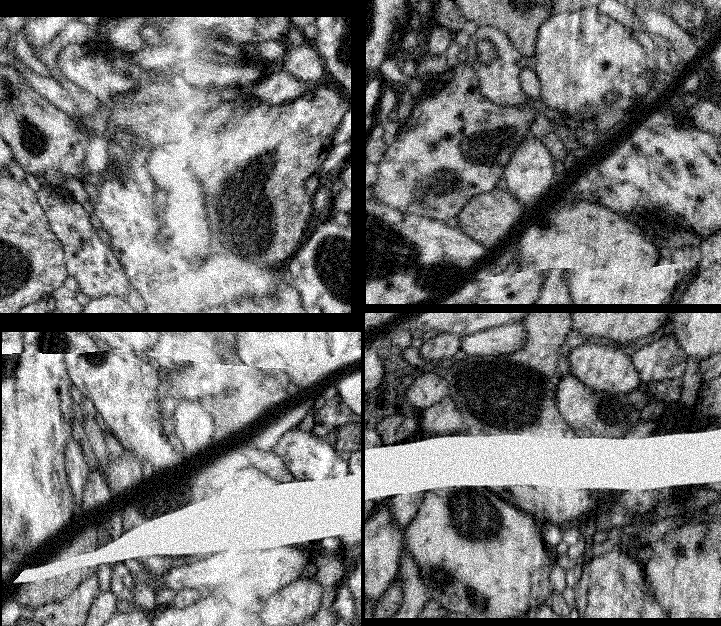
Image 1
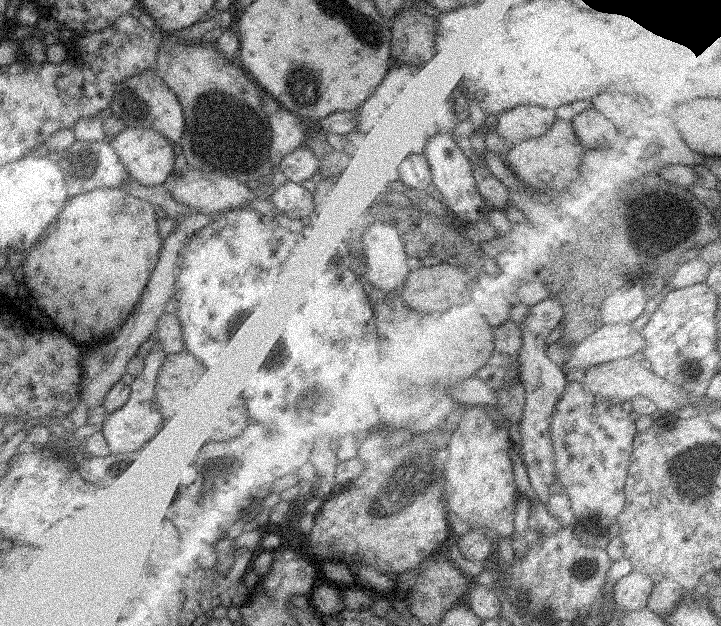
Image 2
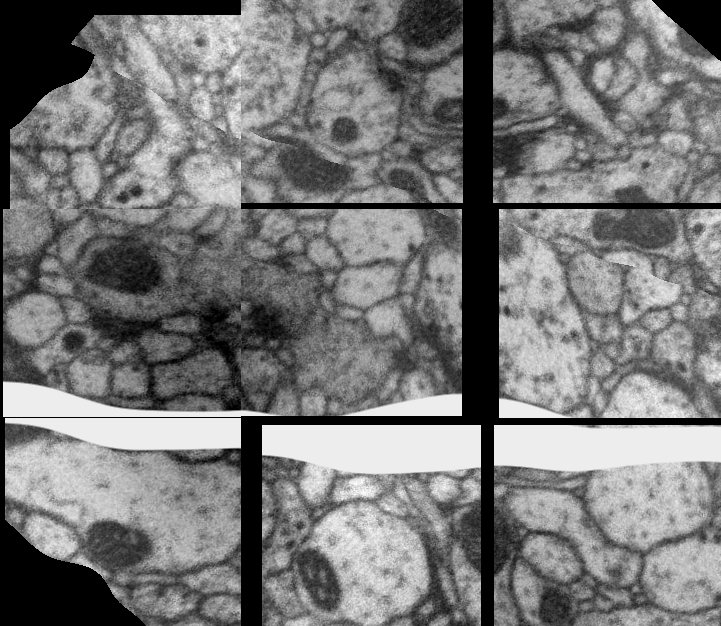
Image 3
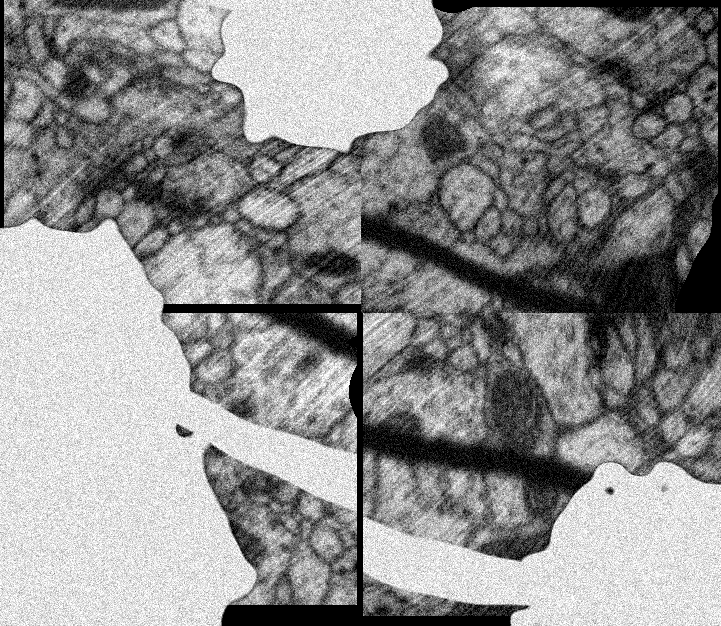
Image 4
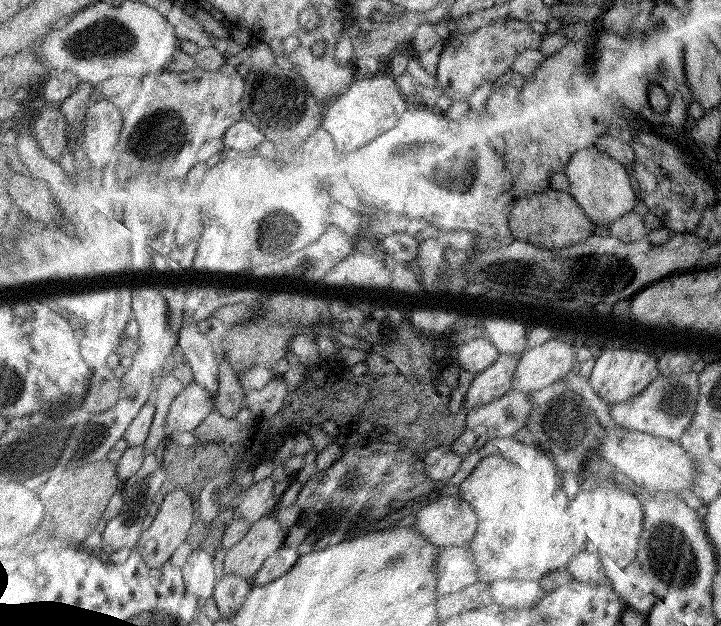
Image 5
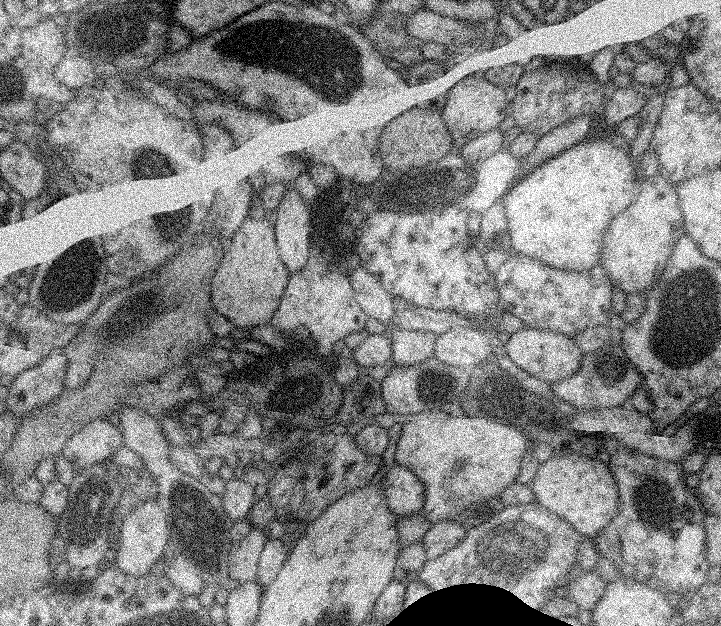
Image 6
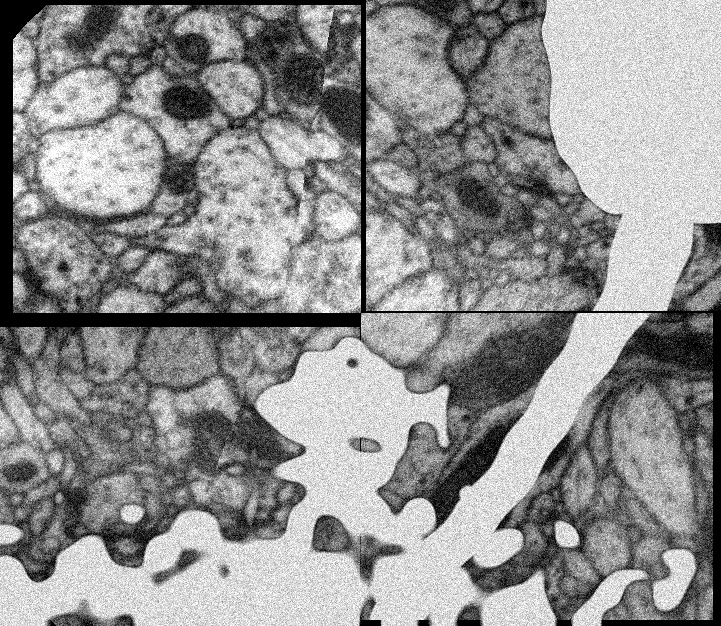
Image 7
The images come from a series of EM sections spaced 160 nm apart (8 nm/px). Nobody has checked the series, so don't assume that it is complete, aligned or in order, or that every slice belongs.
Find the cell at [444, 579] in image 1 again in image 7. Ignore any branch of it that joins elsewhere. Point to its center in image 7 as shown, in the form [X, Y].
[398, 48]

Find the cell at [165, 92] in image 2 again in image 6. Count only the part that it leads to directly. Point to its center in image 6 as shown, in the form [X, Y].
[609, 380]

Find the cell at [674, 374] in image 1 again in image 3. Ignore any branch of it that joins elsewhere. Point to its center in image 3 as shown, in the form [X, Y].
[540, 511]

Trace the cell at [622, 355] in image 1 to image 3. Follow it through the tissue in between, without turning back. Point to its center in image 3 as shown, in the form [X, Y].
[552, 557]

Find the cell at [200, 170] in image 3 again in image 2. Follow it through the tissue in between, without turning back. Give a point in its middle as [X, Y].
[607, 342]

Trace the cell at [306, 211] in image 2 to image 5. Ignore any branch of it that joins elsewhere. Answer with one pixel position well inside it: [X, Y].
[480, 355]

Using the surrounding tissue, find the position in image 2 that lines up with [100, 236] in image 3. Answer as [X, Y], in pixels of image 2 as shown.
[698, 238]

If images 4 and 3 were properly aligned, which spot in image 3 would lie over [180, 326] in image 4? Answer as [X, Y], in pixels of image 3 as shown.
[598, 559]

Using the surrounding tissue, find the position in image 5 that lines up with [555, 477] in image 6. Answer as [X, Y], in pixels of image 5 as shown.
[579, 510]

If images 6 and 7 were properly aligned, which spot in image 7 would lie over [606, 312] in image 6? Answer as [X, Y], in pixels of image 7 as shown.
[152, 85]

